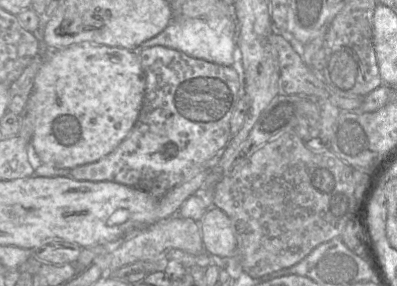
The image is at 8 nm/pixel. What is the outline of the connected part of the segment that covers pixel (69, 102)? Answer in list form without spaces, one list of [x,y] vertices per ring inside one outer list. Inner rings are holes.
[[[90,43],[49,50],[27,104],[35,122],[31,144],[41,163],[72,169],[111,153],[134,126],[144,92],[145,75],[138,51]]]

